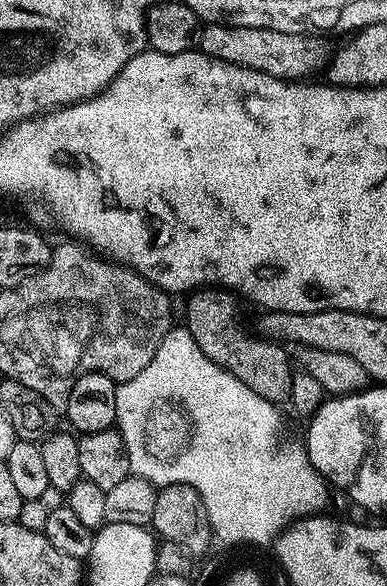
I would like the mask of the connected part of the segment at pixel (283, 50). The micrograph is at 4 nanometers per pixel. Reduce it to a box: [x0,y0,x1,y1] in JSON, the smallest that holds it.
[197,24,332,81]

